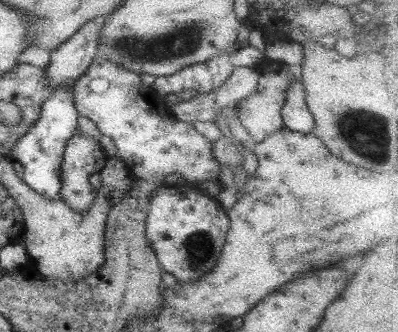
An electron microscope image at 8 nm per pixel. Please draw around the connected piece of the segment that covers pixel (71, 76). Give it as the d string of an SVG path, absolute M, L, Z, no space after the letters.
M87 21L65 42L50 51L50 59L45 66L48 90L73 84L91 64L97 54L100 28Z

